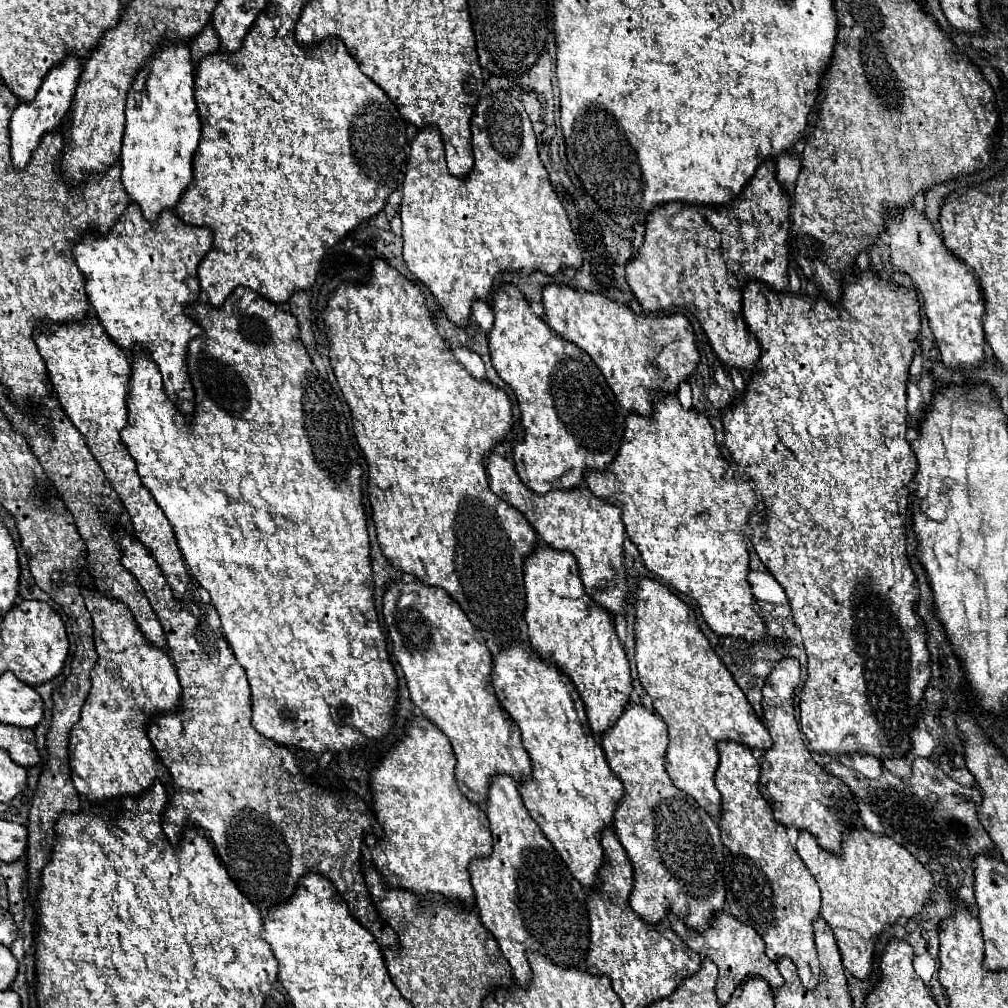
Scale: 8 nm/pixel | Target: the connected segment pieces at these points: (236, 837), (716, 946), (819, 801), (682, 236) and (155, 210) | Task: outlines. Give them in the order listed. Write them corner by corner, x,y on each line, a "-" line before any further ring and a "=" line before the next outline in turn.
122,536
120,544
122,564
138,578
166,632
168,648
182,684
180,710
176,714
156,714
148,724
150,742
160,762
172,774
174,782
172,796
168,800
170,804
166,806
162,818
162,830
170,844
180,844
184,824
188,822
208,832
230,878
262,914
268,914
270,908
288,902
288,898
294,896
300,878
312,870
318,870
318,874
326,876
338,894
342,894
350,914
376,938
382,950
398,950
396,932
376,912
364,882
360,860
362,844
368,834
368,804
350,792
340,796
318,788
296,764
296,752
292,748
268,740
254,730
250,722
250,686
246,682
244,668
234,658
228,642
222,636
216,636
210,626
202,624
188,606
182,606
178,600
174,600
172,588
168,586
162,570
142,544
128,536
=
720,912
714,922
712,922
712,928
706,930
704,934
700,932
694,932
690,928
686,928
682,922
678,922
678,918
668,918
668,924
670,928
682,938
682,942
694,950
696,954
704,956
704,958
710,958
716,966
718,966
718,982
716,982
716,996
720,1000
720,1004
726,1004
734,992
734,988
744,980
744,978
750,978
750,976
760,976
764,978
772,988
778,988
782,986
784,978
780,976
776,964
766,956
764,952
764,942
762,938
758,938
756,930
752,926
746,926
742,922
738,922
734,916
726,914
726,912
=
794,658
780,660
764,682
762,688
764,724
772,736
772,748
764,752
760,792
772,806
774,820
778,824
786,828
796,828
800,832
802,830
810,832
820,848
838,854
844,830
856,828
858,810
852,810
852,806
858,806
858,802
852,790
840,778
832,776
812,760
794,716
798,686
800,686
800,666
798,660
=
774,160
762,162
760,168
756,170
756,174
750,178
750,182
744,186
742,194
738,194
728,206
690,206
690,204
680,204
680,202
670,202
666,206
658,206
646,218
646,236
644,236
642,250
626,266
626,280
630,284
630,290
634,292
634,296
638,298
638,302
644,308
646,314
664,312
666,308
684,308
684,310
688,310
702,324
714,352
718,354
718,358
722,358
722,366
726,366
726,370
736,368
742,374
750,374
750,372
756,370
756,364
758,364
758,358
760,358
760,346
758,346
758,340
750,334
750,330
748,330
748,326
742,318
742,288
750,278
760,278
764,284
772,284
772,290
776,290
776,292
788,292
790,290
790,284
788,284
788,246
786,246
786,238
788,238
788,230
790,230
788,220
790,220
790,198
786,196
784,188
776,182
776,162
=
170,44
166,46
162,52
156,52
148,64
148,76
145,78
136,76
134,84
130,86
130,92
128,92
128,100
126,100
126,130
124,130
124,142
122,142
122,154
120,154
120,164
122,164
122,184
130,196
132,202
136,202
144,214
144,218
148,222
156,222
158,216
164,212
164,210
170,210
170,208
176,208
178,200
182,198
186,186
192,182
192,158
194,158
194,152
196,152
196,146
200,142
200,118
198,118
198,110
196,110
196,100
194,100
194,66
190,62
190,50
186,44

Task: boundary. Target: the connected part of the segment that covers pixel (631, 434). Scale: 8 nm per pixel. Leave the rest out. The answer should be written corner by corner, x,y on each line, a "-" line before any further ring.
666,396
654,402
652,418
628,416
616,460
606,472
586,472
586,484
594,496
622,510
626,534
636,544
646,568
682,594
694,598
714,634
744,636
748,644
756,644
766,638
766,624
754,608
754,594
748,584
750,556
746,544
752,536
748,522
756,510
756,494
748,476
738,472
732,456
724,457
718,447
716,430
706,416
696,410
684,410
676,396

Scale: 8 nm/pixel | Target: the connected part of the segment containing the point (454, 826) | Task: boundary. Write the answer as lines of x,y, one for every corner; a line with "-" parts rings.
414,716
406,724
406,736
382,758
372,770
370,788
376,806
376,818
384,830
384,838
368,846
372,864
384,876
384,880
400,890
408,890
416,896
440,894
448,902
456,902
462,908
474,910
474,890
470,884
468,866
474,858
488,858
492,854
492,832
484,810
468,802
454,780
456,756
448,738
424,716

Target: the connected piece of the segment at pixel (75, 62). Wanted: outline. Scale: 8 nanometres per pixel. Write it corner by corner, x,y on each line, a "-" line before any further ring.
68,56
62,64
58,64
54,70
48,72
48,76
44,78
44,82
42,82
42,86
38,90
38,96
32,102
16,106
16,110
14,110
14,114
10,118
10,140
12,140
10,154
12,154
12,164
18,170
22,170
30,162
32,152
40,144
44,134
48,134
52,130
58,130
62,118
66,116
66,112
68,112
68,108
72,104
80,72
82,72
80,60
74,58
74,56

